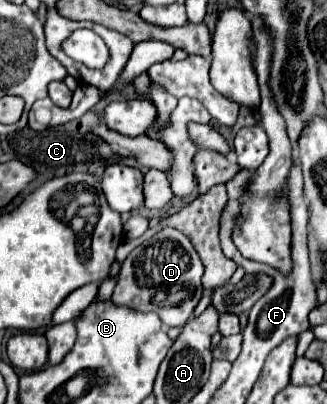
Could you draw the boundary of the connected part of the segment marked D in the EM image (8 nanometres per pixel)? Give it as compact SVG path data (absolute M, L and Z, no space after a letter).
M163 228L125 258L119 282L113 290L113 302L143 312L155 312L165 326L183 326L201 300L201 276L203 264L189 238L175 228Z

